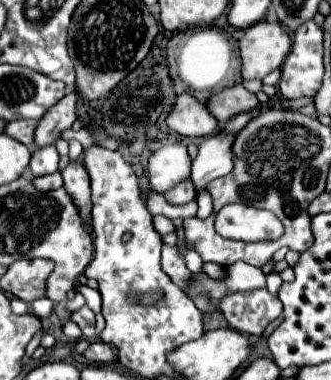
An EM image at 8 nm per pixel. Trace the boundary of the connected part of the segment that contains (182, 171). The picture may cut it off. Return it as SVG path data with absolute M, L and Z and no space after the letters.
M169 143L149 157L149 185L163 193L185 179L191 179L191 157L181 143Z

